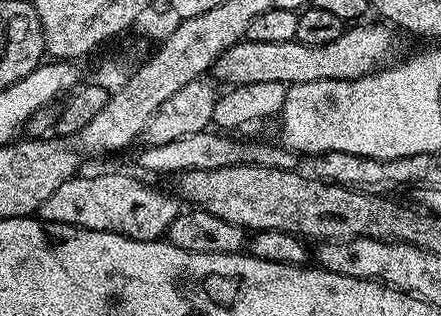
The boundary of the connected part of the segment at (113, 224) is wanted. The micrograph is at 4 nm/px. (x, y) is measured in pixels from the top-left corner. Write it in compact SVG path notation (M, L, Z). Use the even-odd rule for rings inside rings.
M98 172L90 178L68 178L47 200L43 200L39 217L43 222L71 224L95 232L111 232L131 240L155 242L164 239L179 213L179 205L169 194L132 178L129 174Z

